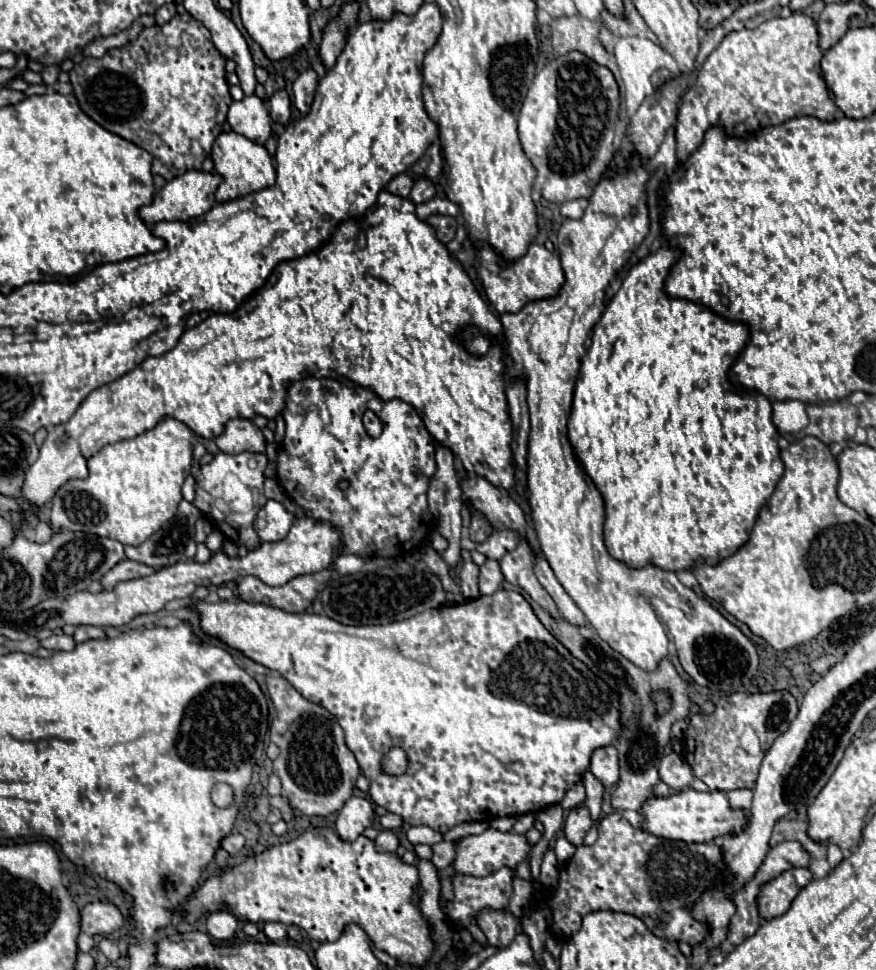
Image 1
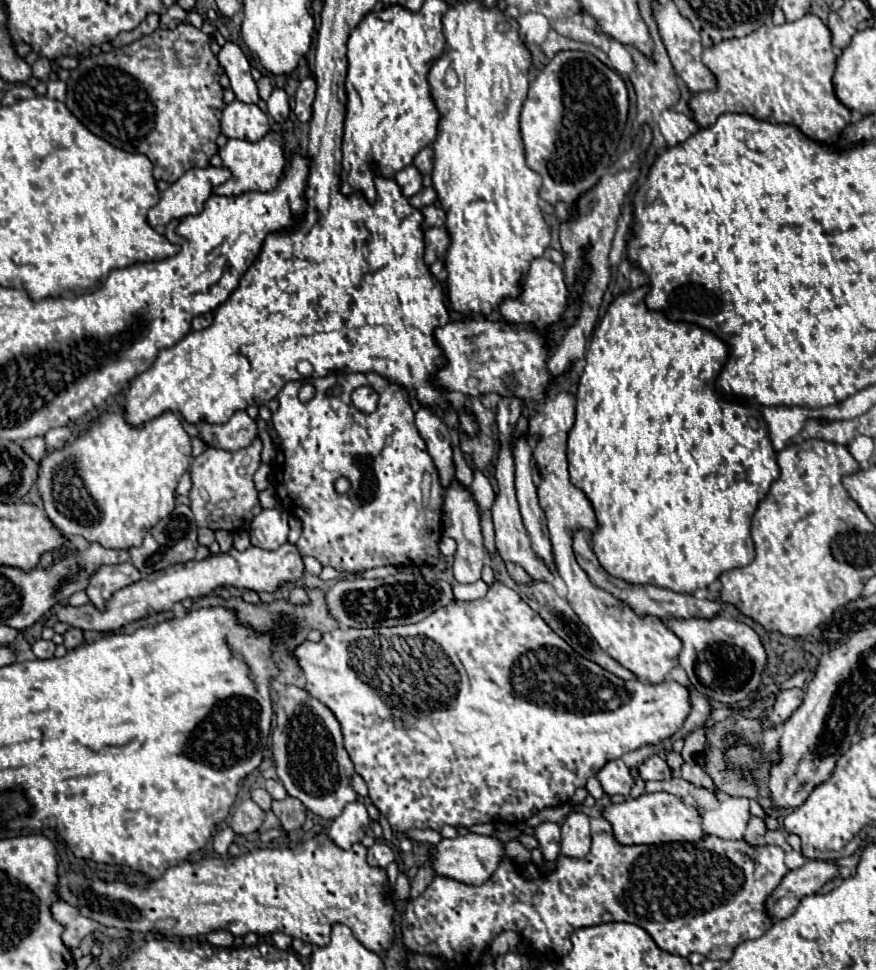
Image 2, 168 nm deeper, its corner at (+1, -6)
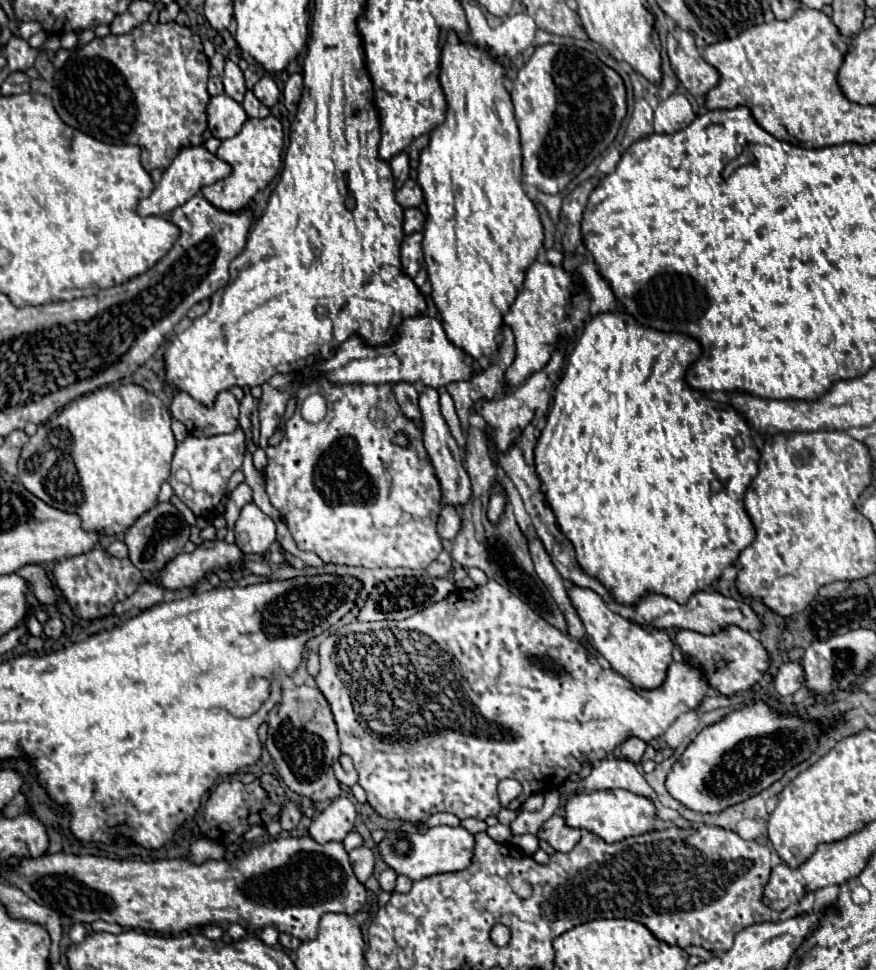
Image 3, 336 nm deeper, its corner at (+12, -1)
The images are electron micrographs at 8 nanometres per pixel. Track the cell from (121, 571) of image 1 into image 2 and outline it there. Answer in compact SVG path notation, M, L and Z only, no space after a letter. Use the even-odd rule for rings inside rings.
M124 562L124 564L116 564L116 566L100 566L88 580L86 586L86 594L90 598L90 602L98 608L104 610L106 602L110 600L110 596L140 580L140 572L134 568L132 562Z

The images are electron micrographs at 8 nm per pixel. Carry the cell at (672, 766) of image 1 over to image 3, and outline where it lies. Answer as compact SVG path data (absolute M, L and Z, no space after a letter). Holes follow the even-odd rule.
M635 737L627 739L627 741L621 745L623 757L625 757L629 763L635 763L635 765L641 765L641 757L643 757L645 749L647 749L647 743L641 741L641 739L635 739Z

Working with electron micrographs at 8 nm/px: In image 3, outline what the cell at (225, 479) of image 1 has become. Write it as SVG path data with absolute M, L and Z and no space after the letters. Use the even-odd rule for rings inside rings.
M237 429L229 435L215 435L215 437L187 437L183 443L177 445L173 463L171 463L171 477L169 485L173 487L175 495L193 511L195 517L211 519L217 513L219 503L227 497L227 483L229 477L241 469L243 455L247 449L243 429Z

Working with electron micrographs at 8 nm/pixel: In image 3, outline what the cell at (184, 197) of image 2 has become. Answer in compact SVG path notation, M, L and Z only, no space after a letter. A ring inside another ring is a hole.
M187 147L187 149L181 149L179 155L175 157L175 161L163 171L163 179L161 183L155 187L155 191L147 197L147 199L141 199L139 205L137 205L137 213L141 217L149 217L149 215L159 215L159 217L165 217L167 213L171 213L175 207L183 205L187 199L191 199L193 195L197 195L201 191L201 187L205 185L211 185L215 183L217 179L223 179L231 173L231 167L217 159L213 153L209 153L207 149L203 147Z

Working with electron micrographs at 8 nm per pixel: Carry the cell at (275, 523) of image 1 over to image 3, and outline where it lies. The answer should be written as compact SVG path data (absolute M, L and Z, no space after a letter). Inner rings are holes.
M247 503L235 523L235 543L245 555L263 553L275 541L275 523L255 503Z

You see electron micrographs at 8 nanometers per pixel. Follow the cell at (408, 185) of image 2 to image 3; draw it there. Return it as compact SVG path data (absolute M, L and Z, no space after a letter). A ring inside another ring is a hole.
M403 151L403 153L395 155L395 157L389 161L389 165L391 165L393 177L395 177L395 187L399 189L399 187L409 179L409 157L407 157L407 153Z

